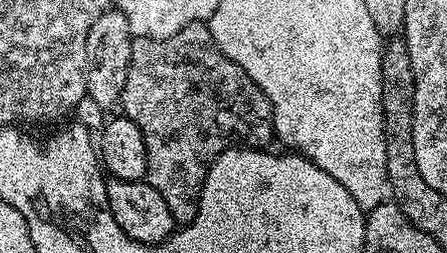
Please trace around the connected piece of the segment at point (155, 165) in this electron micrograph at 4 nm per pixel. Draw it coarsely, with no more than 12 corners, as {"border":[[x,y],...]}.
{"border":[[205,21],[134,38],[119,107],[145,179],[197,216],[209,166],[275,139]]}

